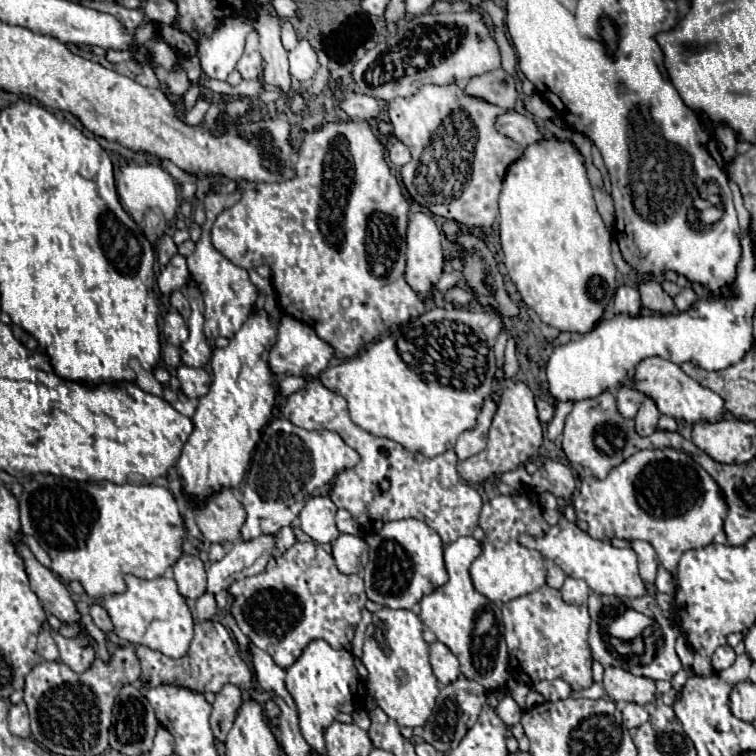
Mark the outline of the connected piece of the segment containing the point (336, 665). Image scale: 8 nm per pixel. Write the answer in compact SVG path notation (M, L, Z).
M312 640L302 650L300 658L290 668L286 668L286 674L286 688L296 702L302 736L312 746L312 750L326 754L324 730L334 722L336 714L352 714L366 702L366 688L352 664L352 656L348 650L330 648L330 644L324 640Z

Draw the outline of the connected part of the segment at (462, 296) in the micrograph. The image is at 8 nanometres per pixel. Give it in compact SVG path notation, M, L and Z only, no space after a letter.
M452 286L450 290L444 292L444 300L454 306L468 306L474 300L474 292L470 292L470 288Z

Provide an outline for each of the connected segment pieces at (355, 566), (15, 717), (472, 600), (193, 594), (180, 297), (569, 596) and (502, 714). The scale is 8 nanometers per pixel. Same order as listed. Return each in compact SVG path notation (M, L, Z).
M340 534L332 542L332 556L342 574L360 574L368 560L368 544L352 534Z
M16 704L10 706L10 714L8 714L8 724L10 724L10 732L20 736L20 738L28 738L30 736L30 718L28 718L28 708L26 704Z
M472 536L458 538L452 544L444 546L444 562L448 570L448 584L436 588L430 596L420 600L420 620L430 628L436 638L446 644L460 662L460 672L482 684L486 690L500 690L508 680L508 652L504 642L504 624L500 608L476 592L468 568L482 552L480 542Z
M184 554L172 568L178 590L184 598L198 598L206 592L206 572L198 556Z
M176 290L176 292L170 294L170 304L172 304L180 314L182 314L184 320L190 318L190 304L188 304L188 300L184 298L184 294L182 294L180 290Z
M566 578L564 586L562 586L562 598L568 604L586 604L588 596L590 596L590 588L584 580L576 580L576 578Z
M504 696L504 698L500 700L500 704L496 706L496 712L498 712L498 718L500 718L506 726L516 724L516 722L520 720L520 716L522 716L518 704L516 704L510 696Z

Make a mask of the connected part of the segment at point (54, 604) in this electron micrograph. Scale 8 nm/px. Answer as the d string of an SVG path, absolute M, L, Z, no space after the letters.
M16 542L16 552L24 560L30 588L40 598L44 610L54 614L62 622L80 622L80 614L74 608L74 600L70 598L68 588L54 576L54 572L42 566L24 542Z

